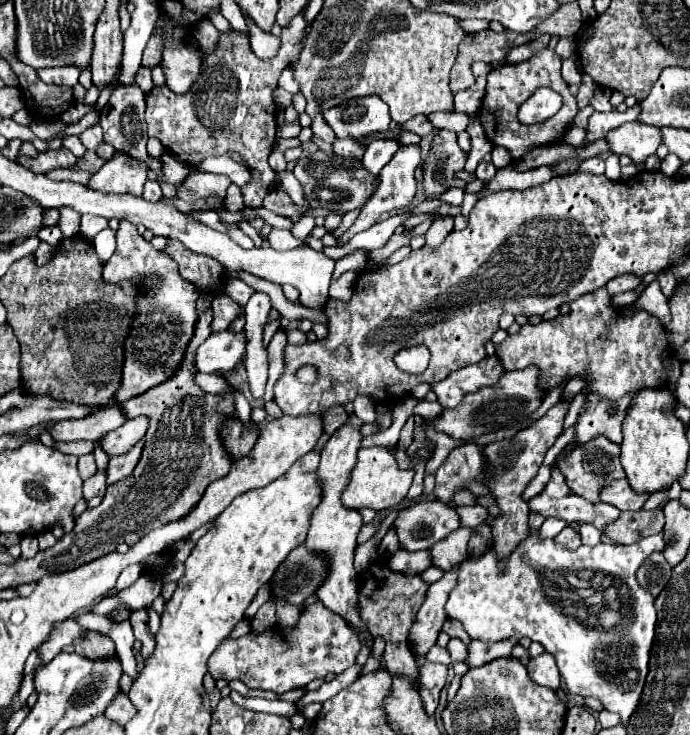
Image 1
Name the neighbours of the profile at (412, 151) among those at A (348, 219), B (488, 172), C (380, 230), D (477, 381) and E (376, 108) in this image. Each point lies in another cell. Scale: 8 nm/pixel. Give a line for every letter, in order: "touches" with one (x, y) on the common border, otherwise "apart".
A: touches (351, 224)
B: apart
C: touches (359, 232)
D: apart
E: apart

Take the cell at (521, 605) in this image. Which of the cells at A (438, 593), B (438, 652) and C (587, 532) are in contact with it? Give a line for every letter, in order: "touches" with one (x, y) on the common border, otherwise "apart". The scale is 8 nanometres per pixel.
A: touches (452, 590)
B: apart
C: touches (590, 546)

